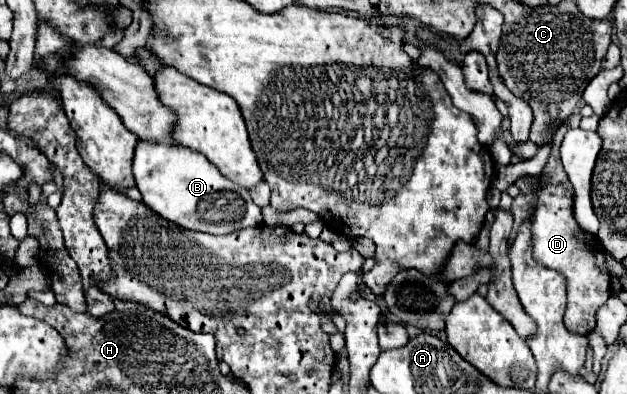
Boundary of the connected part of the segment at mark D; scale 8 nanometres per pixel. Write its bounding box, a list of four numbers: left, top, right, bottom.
[531,186,611,334]

